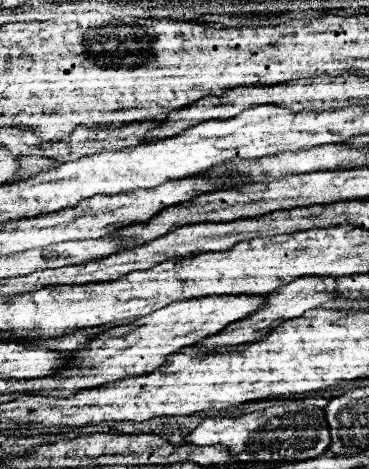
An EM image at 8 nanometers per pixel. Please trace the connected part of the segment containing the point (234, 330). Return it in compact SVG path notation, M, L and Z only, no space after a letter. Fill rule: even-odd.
M301 276L301 280L293 280L293 284L287 284L283 290L269 294L267 296L267 304L265 304L265 308L261 308L261 312L255 312L253 316L249 316L245 320L229 324L219 334L207 336L207 338L199 340L197 346L199 348L207 348L207 350L215 350L215 348L237 346L237 344L259 340L259 338L267 336L267 332L277 328L277 324L281 324L285 320L291 320L291 318L297 318L297 316L301 316L309 308L317 308L317 306L329 308L329 304L333 304L335 296L337 296L337 282L335 282L335 278L329 278L329 276Z

